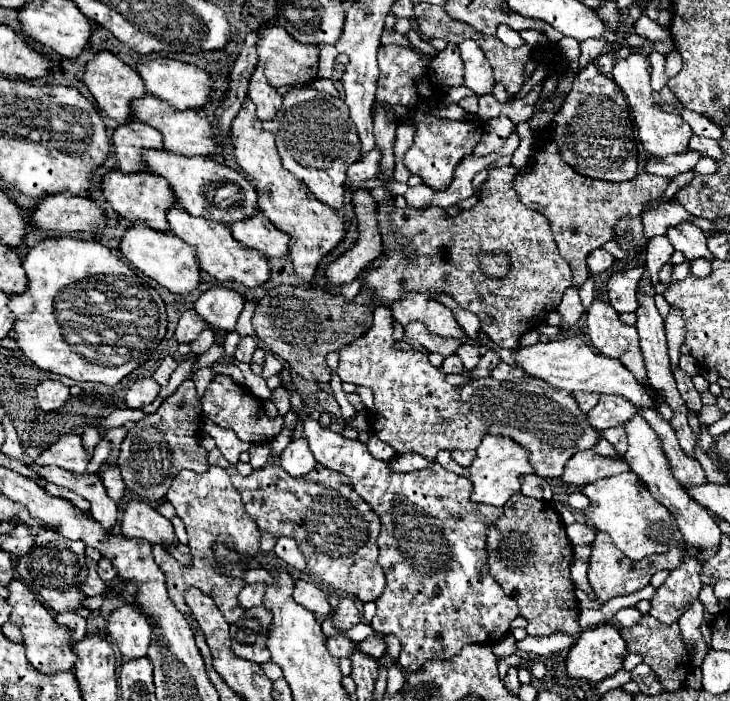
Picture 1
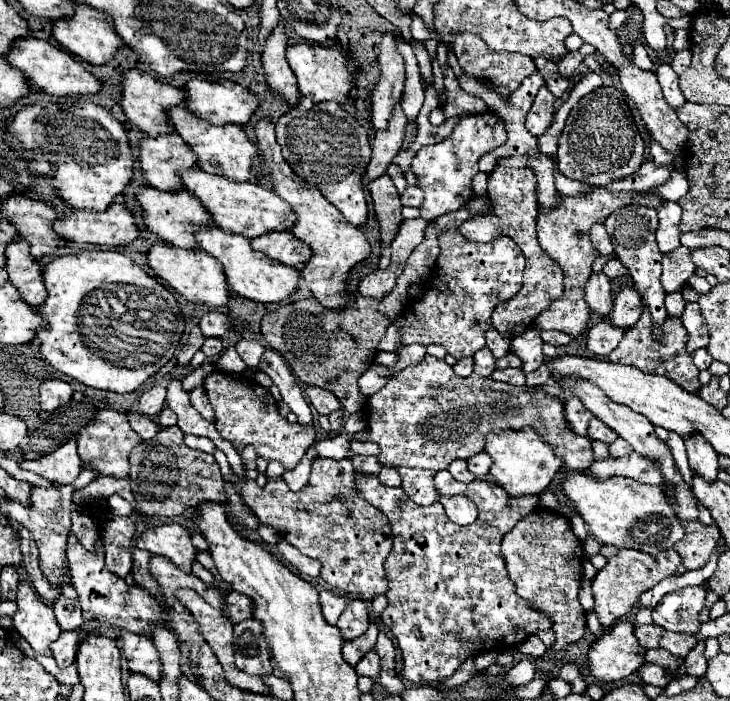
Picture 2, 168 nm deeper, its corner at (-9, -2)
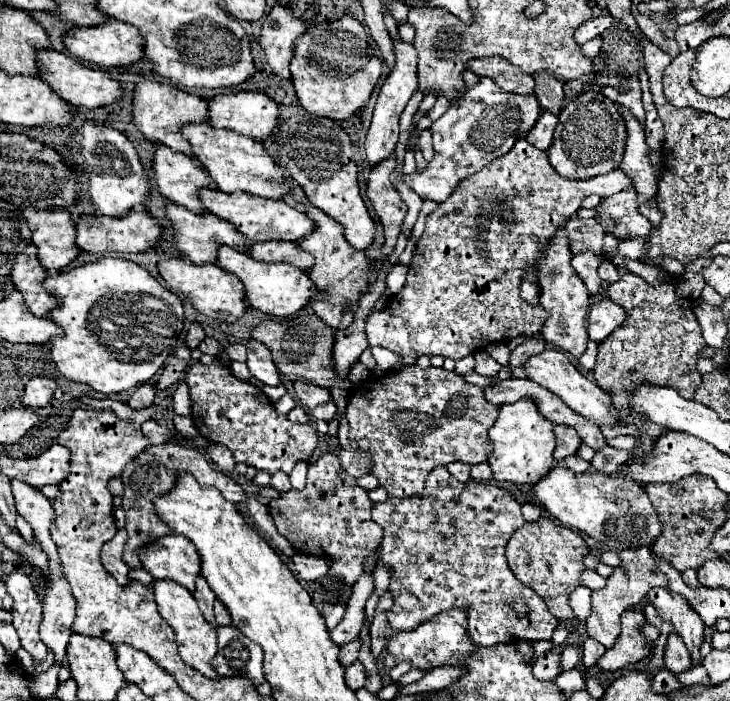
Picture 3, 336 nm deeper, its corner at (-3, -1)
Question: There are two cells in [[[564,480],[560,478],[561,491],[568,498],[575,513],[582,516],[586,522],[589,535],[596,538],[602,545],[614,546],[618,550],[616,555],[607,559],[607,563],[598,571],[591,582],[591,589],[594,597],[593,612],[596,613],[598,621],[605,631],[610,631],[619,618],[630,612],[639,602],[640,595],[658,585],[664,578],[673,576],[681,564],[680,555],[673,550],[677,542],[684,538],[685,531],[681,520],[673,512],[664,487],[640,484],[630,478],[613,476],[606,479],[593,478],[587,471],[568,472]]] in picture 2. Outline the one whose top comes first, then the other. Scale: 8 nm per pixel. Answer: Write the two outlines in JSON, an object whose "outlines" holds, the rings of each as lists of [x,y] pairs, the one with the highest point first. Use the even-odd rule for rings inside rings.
{"outlines":[[[[587,471],[566,474],[570,476],[559,480],[561,491],[568,498],[575,513],[586,522],[589,535],[602,545],[614,546],[617,550],[632,549],[655,555],[662,550],[673,549],[684,538],[684,527],[668,503],[664,487],[640,484],[621,476],[593,478]]],[[[673,549],[662,550],[652,555],[638,550],[618,550],[616,555],[607,559],[607,563],[598,571],[591,582],[594,597],[593,612],[605,631],[610,631],[619,618],[630,612],[639,602],[640,595],[658,585],[664,578],[673,576],[681,564],[680,555]]]]}

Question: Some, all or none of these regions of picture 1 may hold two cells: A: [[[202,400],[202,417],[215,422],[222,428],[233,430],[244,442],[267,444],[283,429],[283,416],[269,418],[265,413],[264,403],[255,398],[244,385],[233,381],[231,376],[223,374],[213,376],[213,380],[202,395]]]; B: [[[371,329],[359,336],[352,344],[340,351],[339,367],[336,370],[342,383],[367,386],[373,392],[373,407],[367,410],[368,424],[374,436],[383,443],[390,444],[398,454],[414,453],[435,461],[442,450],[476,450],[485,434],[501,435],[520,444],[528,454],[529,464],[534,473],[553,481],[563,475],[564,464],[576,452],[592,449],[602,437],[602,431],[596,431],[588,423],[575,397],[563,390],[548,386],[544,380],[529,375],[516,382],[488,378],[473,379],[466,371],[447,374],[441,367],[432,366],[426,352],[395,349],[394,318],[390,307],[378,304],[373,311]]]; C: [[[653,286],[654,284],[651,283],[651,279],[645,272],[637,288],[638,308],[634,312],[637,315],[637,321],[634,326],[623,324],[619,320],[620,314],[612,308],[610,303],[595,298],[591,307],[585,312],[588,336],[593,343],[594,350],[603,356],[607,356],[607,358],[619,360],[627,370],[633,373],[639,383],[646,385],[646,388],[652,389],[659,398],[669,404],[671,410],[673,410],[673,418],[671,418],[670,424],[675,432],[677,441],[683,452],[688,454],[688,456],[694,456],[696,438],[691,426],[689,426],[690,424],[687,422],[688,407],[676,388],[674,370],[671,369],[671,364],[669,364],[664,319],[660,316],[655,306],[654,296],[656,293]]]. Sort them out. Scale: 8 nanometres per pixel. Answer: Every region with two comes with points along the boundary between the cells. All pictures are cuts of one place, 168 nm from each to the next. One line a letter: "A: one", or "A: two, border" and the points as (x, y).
A: one
B: one
C: two, border (635, 325), (638, 346), (650, 387)

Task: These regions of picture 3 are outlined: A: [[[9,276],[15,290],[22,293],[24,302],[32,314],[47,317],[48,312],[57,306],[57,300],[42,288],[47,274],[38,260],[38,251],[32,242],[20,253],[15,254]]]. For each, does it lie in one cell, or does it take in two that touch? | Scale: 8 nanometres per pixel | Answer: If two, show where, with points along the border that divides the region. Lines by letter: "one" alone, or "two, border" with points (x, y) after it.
A: one

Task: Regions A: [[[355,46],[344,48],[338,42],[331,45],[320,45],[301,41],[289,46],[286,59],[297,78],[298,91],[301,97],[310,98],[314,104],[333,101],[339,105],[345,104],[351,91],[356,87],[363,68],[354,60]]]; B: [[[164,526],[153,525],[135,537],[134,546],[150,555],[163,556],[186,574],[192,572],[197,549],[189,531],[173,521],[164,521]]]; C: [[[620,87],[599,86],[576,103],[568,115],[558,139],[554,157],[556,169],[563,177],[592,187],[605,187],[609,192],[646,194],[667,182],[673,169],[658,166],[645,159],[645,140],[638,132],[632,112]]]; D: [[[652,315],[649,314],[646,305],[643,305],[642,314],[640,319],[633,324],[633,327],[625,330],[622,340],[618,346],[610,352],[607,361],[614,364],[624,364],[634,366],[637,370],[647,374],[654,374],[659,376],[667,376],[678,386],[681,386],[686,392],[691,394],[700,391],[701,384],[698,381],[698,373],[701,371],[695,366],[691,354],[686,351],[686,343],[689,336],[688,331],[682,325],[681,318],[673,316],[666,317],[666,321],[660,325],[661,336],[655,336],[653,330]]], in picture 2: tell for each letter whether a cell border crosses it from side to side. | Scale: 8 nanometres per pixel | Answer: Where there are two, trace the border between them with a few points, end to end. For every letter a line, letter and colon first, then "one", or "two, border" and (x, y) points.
A: one
B: one
C: two, border (645, 159), (633, 173), (621, 179), (611, 181), (604, 186)
D: one

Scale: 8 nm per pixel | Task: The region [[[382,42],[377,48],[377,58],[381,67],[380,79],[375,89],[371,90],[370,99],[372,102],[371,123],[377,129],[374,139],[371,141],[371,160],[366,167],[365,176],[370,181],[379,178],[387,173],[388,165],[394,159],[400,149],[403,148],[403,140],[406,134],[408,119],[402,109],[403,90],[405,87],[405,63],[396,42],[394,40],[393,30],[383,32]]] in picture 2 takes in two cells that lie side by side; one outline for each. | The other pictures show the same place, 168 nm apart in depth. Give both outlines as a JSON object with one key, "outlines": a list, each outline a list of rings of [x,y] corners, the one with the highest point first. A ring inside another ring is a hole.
{"outlines":[[[[393,30],[383,32],[382,42],[377,48],[381,67],[380,79],[371,90],[371,123],[377,130],[387,129],[393,107],[403,98],[405,87],[405,63],[396,42]]],[[[402,100],[393,107],[387,129],[377,130],[371,141],[372,155],[365,171],[365,176],[370,181],[387,173],[388,165],[403,148],[403,140],[409,122],[401,104]]]]}

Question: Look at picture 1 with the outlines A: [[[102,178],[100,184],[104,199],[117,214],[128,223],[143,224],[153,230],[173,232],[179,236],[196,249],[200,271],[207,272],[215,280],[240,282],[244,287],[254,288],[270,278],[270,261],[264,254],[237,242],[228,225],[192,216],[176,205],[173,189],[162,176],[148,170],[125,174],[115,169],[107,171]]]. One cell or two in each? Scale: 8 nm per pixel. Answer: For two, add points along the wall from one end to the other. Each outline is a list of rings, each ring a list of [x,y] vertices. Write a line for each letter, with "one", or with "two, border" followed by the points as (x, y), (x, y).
A: two, border (175, 205), (165, 212), (170, 231)

